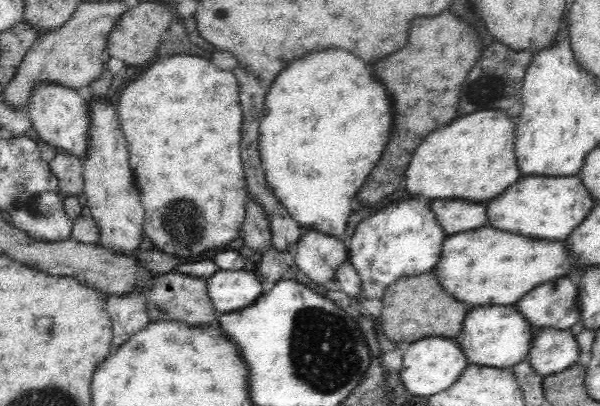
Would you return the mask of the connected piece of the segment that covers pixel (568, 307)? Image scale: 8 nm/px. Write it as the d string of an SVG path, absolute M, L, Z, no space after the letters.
M568 277L546 281L520 299L516 309L530 321L534 329L568 330L580 320L578 286Z

